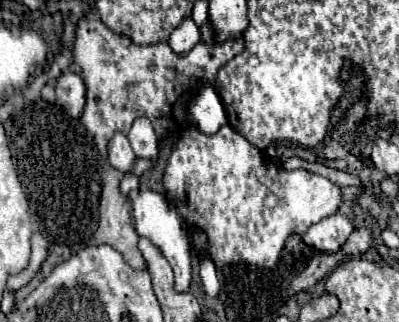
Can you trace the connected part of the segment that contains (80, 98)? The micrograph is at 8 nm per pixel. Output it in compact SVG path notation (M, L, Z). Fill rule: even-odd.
M64 72L56 80L56 102L64 108L64 112L72 118L78 118L84 110L86 100L86 88L78 74Z

